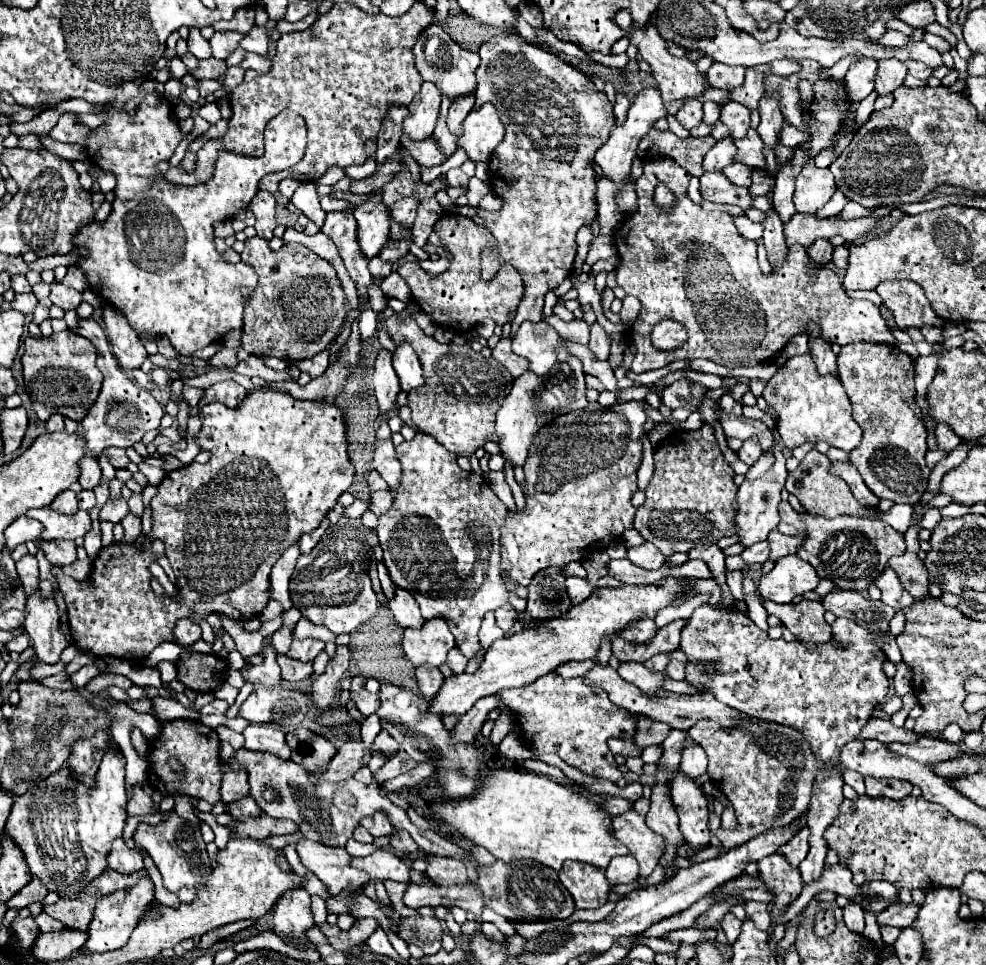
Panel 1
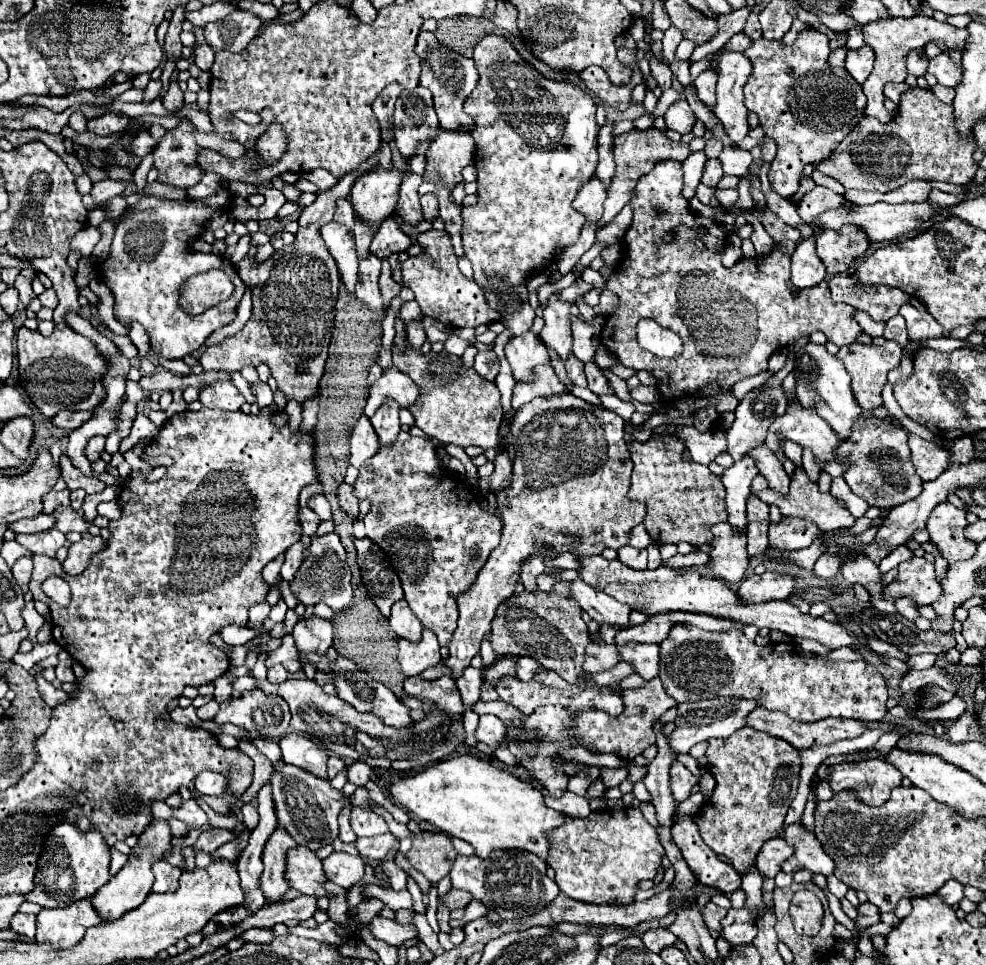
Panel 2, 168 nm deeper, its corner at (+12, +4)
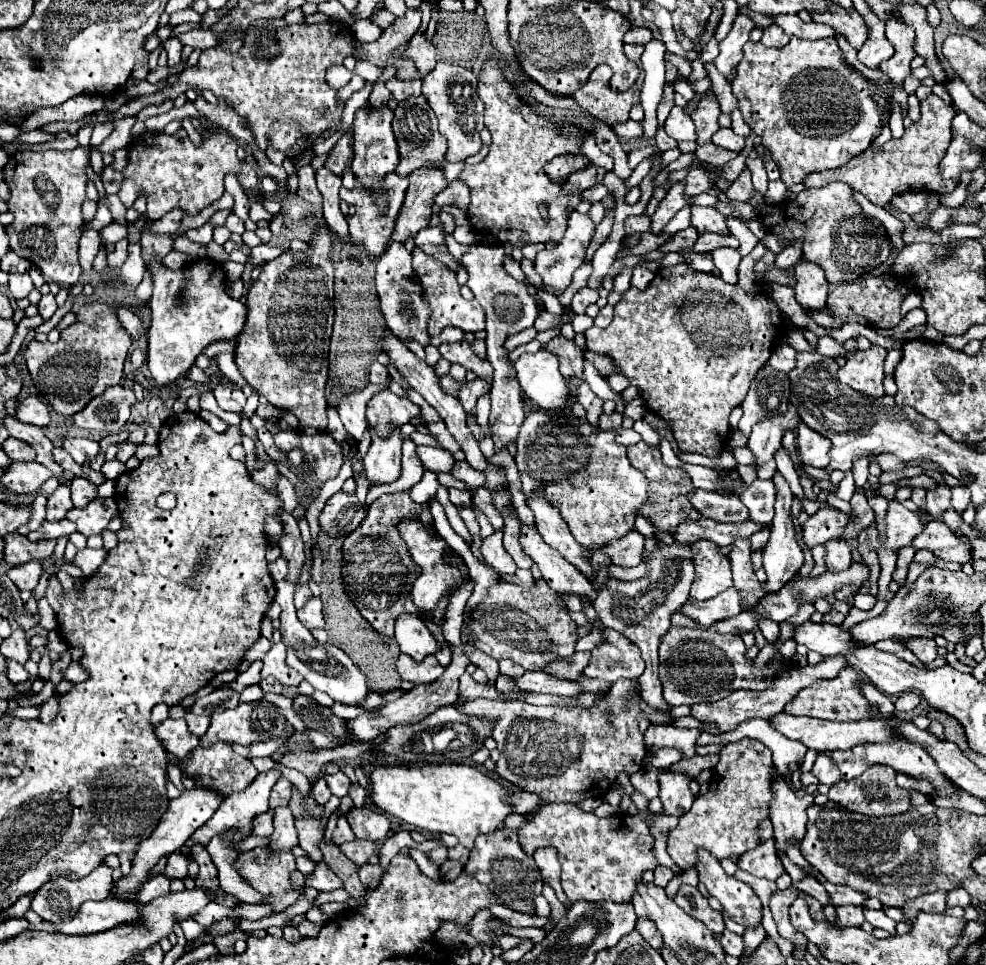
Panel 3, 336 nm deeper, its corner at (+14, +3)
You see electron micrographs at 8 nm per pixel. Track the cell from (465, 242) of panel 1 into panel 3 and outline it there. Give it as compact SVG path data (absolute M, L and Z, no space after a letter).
M414 248L414 270L418 272L418 278L424 286L424 294L426 300L430 302L432 308L432 316L430 316L430 326L428 326L428 334L436 336L440 334L446 326L456 326L464 332L478 332L484 330L484 310L476 300L464 300L460 296L460 286L456 282L456 274L450 274L450 270L446 270L446 266L434 262L428 254L422 254L418 248Z

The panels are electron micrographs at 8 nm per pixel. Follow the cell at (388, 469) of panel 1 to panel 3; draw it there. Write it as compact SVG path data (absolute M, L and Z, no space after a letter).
M388 382L386 384L368 384L364 390L358 390L358 392L352 392L352 394L344 394L338 400L340 420L344 422L346 432L354 440L360 440L364 430L368 428L368 422L366 422L366 404L368 404L368 400L372 396L380 394L384 388L388 388Z

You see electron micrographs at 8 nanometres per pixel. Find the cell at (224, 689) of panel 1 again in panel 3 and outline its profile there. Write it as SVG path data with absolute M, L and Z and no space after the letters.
M258 685L249 686L240 694L240 702L253 702L263 700L264 694Z

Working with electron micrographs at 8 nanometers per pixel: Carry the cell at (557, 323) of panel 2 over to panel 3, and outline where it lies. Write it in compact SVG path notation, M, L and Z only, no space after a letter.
M572 212L564 238L558 242L558 246L538 252L538 256L534 258L534 270L548 284L550 294L560 296L560 292L570 286L572 274L582 264L594 230L596 226L590 216Z

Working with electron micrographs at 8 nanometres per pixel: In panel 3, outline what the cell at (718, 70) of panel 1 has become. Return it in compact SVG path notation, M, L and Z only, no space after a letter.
M706 98L700 102L698 110L692 114L692 122L694 122L696 132L698 132L696 144L710 144L712 142L712 134L718 132L718 128L720 128L718 116L720 116L718 100Z

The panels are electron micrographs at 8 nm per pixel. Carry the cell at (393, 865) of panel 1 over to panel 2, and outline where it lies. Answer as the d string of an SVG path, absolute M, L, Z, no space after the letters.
M332 853L324 859L324 873L330 881L344 889L350 889L356 881L362 881L366 871L366 861L348 853Z

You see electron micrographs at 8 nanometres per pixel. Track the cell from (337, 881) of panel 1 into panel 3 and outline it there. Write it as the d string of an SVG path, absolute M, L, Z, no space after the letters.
M256 848L252 852L242 852L232 866L264 896L264 904L270 904L276 914L284 912L302 896L302 892L292 890L290 882L290 870L296 868L292 852L274 852L266 856L264 848Z

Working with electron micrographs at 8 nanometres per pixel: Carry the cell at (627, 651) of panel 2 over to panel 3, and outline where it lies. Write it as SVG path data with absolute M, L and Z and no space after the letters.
M602 628L602 638L602 644L590 652L590 662L582 674L608 682L616 682L618 678L640 678L644 662L638 646L634 646L624 634L610 628Z

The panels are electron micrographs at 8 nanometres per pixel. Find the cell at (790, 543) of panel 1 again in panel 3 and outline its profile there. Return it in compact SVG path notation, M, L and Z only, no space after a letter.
M824 504L814 516L808 518L808 522L802 528L802 540L808 548L814 548L816 544L824 544L830 538L836 538L842 534L842 530L848 524L848 514Z

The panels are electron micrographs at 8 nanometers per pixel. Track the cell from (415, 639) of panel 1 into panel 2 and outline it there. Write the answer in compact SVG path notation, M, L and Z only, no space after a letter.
M424 629L422 639L416 643L404 637L398 637L398 661L400 661L402 673L408 677L420 675L424 669L442 661L440 645L438 645L434 631Z

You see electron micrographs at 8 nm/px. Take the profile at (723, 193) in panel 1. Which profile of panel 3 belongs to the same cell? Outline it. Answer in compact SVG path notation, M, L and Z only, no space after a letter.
M692 206L692 226L698 230L698 234L704 234L704 232L714 232L722 236L730 234L726 226L726 216L722 216L716 208Z

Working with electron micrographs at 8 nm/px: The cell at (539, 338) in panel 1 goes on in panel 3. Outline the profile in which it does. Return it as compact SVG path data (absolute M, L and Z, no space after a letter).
M546 350L522 354L514 368L524 396L540 410L554 412L568 406L570 390L558 370L558 358L554 358L554 354Z

